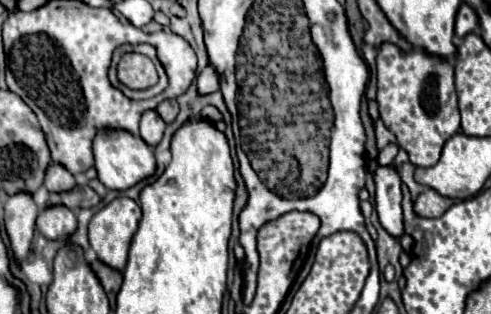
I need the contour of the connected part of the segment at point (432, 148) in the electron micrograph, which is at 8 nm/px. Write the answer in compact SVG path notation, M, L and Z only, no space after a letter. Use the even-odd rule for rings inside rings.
M382 43L376 55L376 73L378 73L378 109L384 125L396 135L398 145L408 153L410 163L416 167L432 167L440 159L442 145L460 129L460 113L454 91L454 65L446 57L430 55L424 49L412 49L402 53L394 43Z

